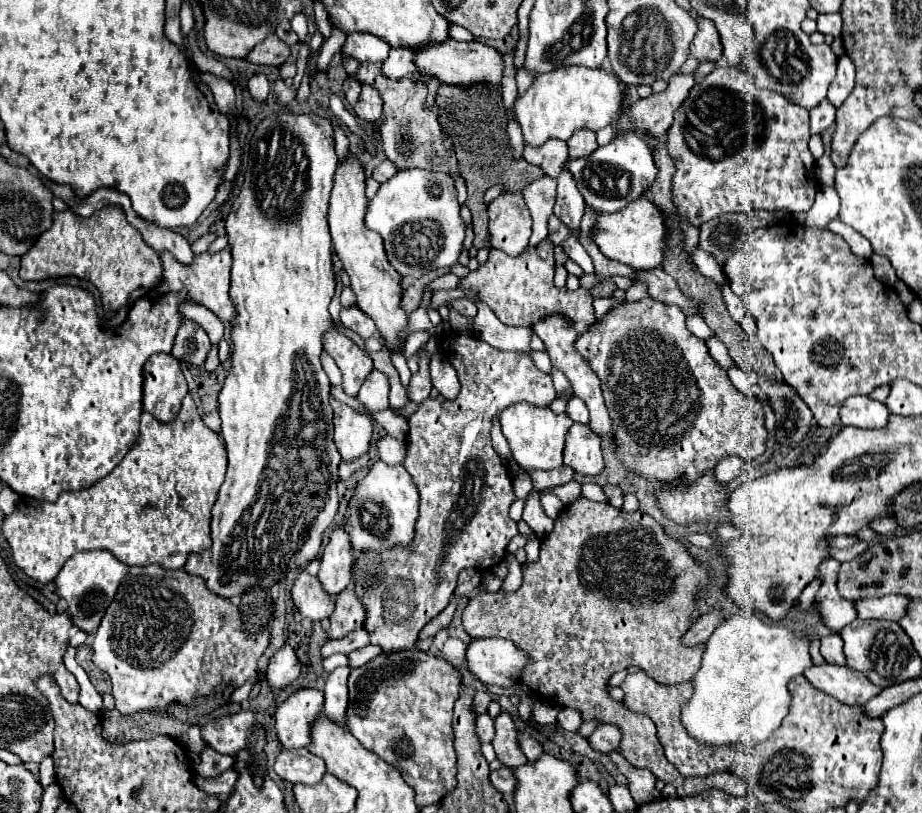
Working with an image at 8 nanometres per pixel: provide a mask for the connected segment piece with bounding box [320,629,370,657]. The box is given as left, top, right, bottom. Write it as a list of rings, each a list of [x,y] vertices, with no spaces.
[[[356,629],[354,633],[350,633],[346,639],[342,641],[328,641],[326,645],[320,647],[320,655],[322,657],[330,657],[332,653],[344,653],[348,655],[350,651],[356,651],[356,649],[362,649],[370,643],[370,639],[366,637],[366,631],[364,629]]]

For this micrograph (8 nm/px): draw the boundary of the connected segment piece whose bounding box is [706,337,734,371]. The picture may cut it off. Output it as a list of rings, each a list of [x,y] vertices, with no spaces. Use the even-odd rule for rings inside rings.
[[[718,337],[706,341],[706,345],[708,345],[708,349],[710,349],[710,357],[712,357],[712,359],[714,359],[714,361],[724,369],[724,371],[728,371],[728,369],[734,367],[732,357],[728,355],[728,351],[724,349],[724,345],[722,345],[722,341],[720,341]]]

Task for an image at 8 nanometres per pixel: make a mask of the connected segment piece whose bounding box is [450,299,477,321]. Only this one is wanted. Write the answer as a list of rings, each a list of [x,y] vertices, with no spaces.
[[[456,299],[456,301],[452,301],[450,305],[452,305],[461,315],[464,315],[466,319],[470,319],[470,321],[476,317],[477,308],[474,307],[474,303],[468,301],[468,299]]]

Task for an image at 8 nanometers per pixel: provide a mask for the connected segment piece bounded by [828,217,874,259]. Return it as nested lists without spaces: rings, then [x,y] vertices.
[[[838,217],[828,223],[828,229],[830,229],[832,233],[836,233],[838,237],[842,237],[842,239],[850,245],[850,251],[852,251],[854,255],[864,257],[864,259],[870,259],[870,257],[874,255],[872,249],[870,249],[870,241],[866,241],[860,233],[854,233],[854,231],[852,231],[848,225],[844,225]]]

